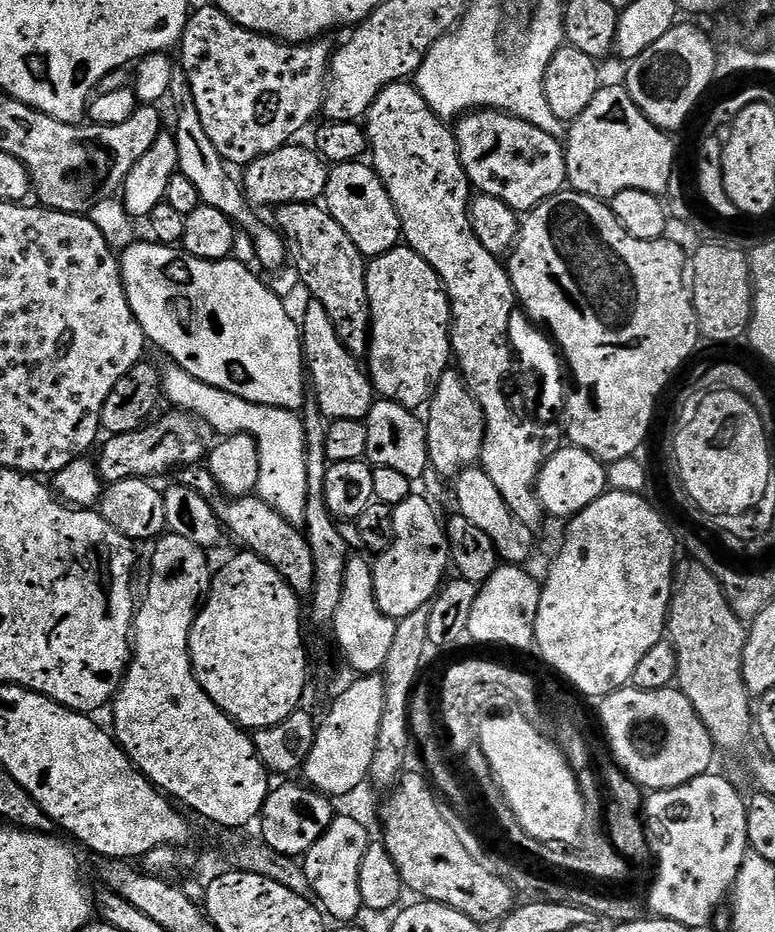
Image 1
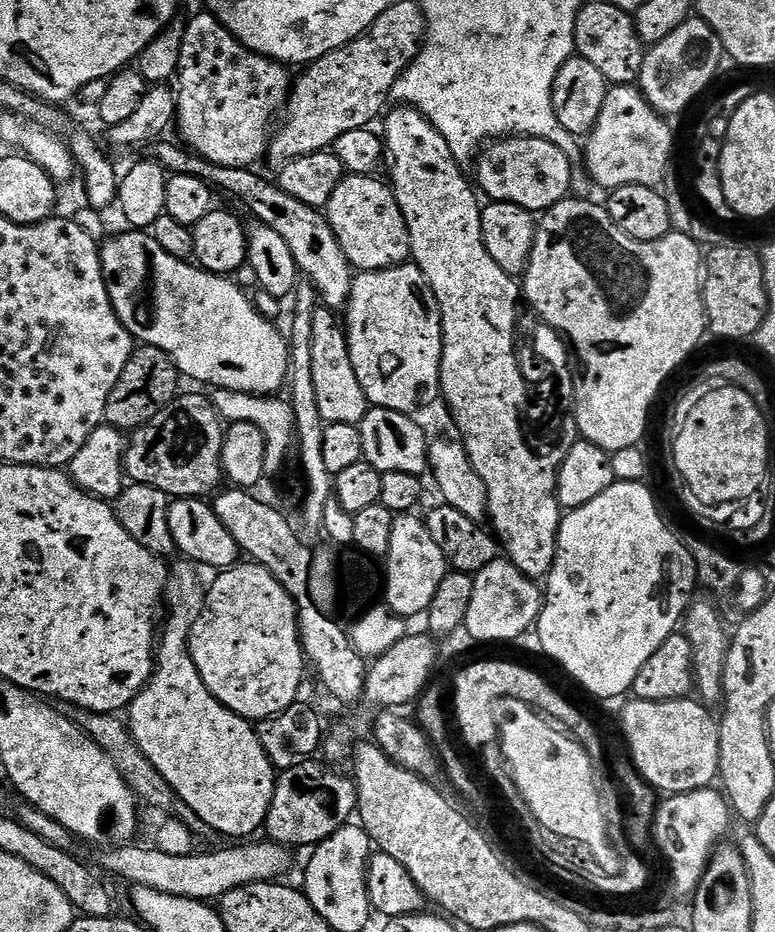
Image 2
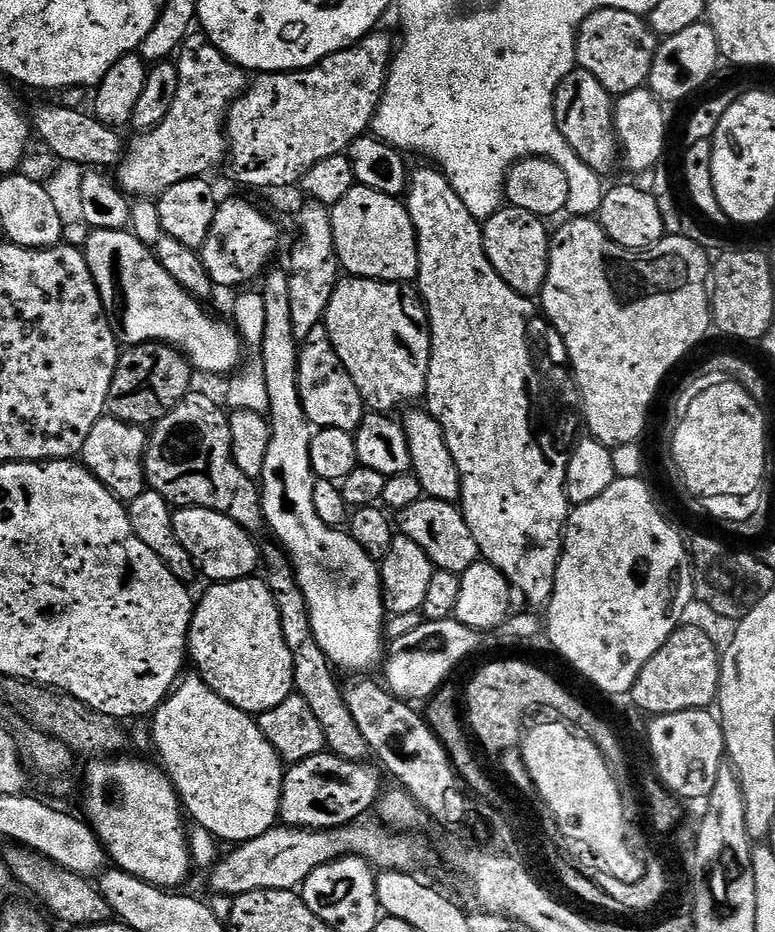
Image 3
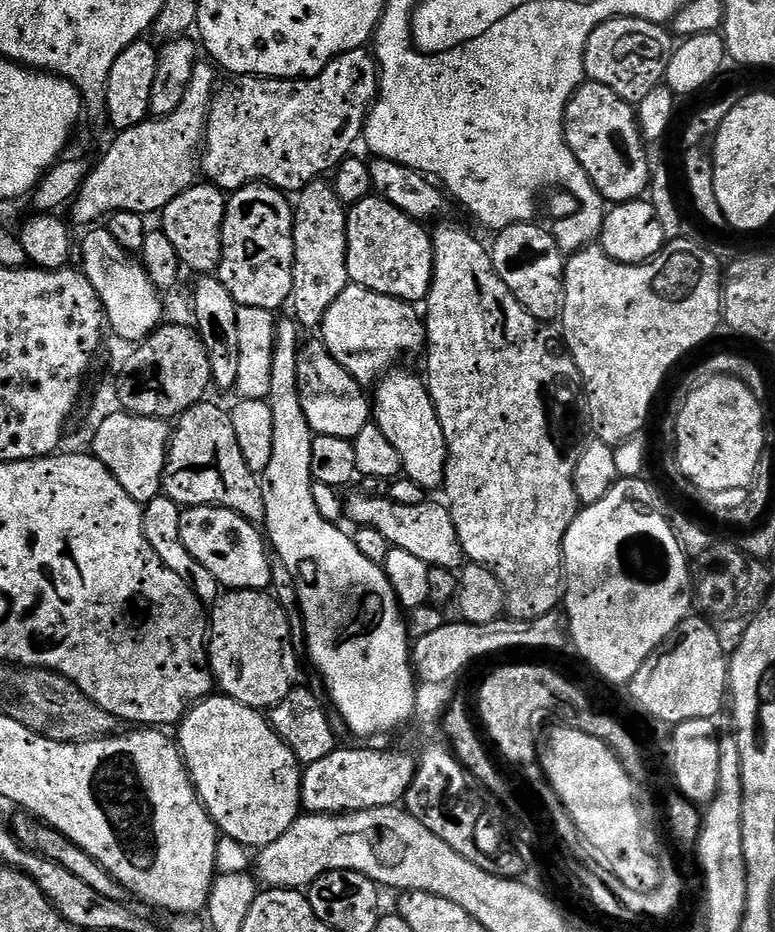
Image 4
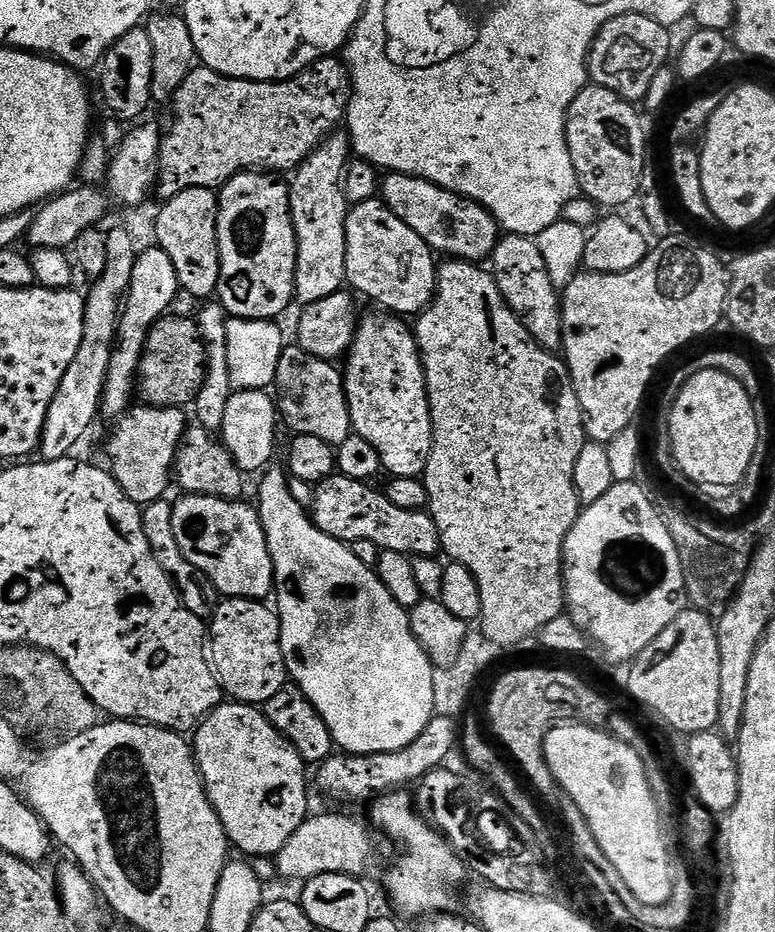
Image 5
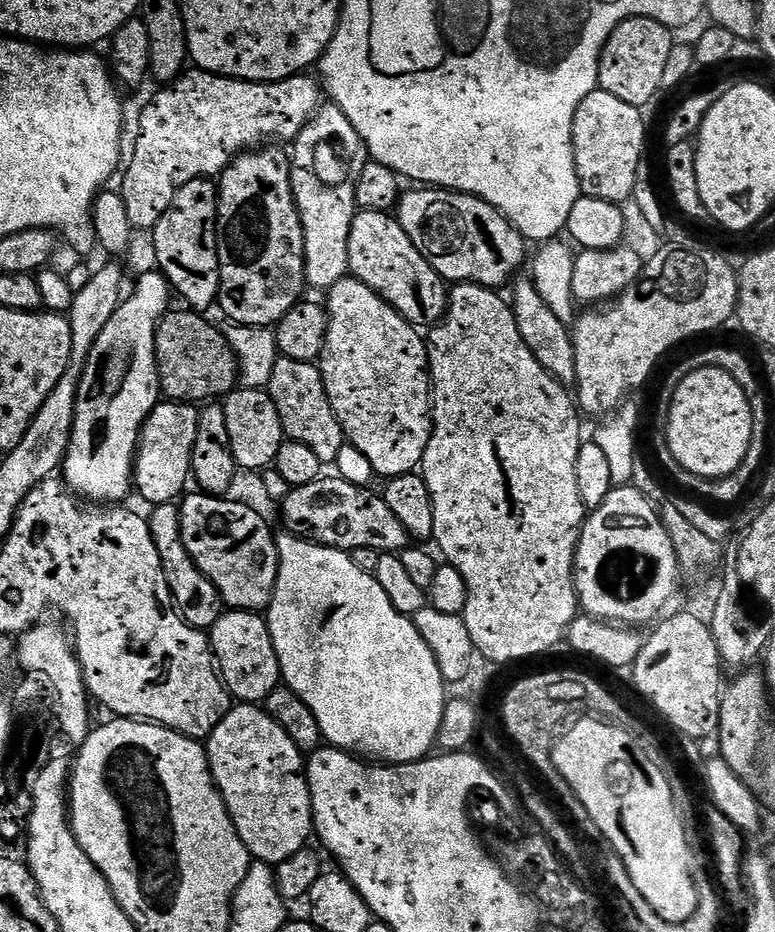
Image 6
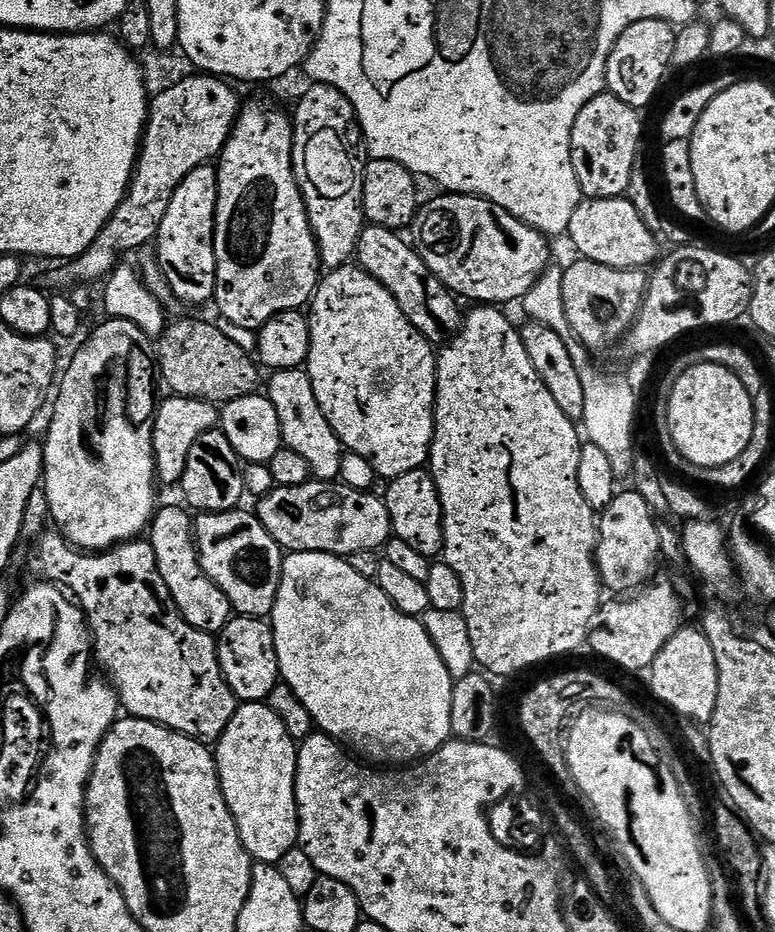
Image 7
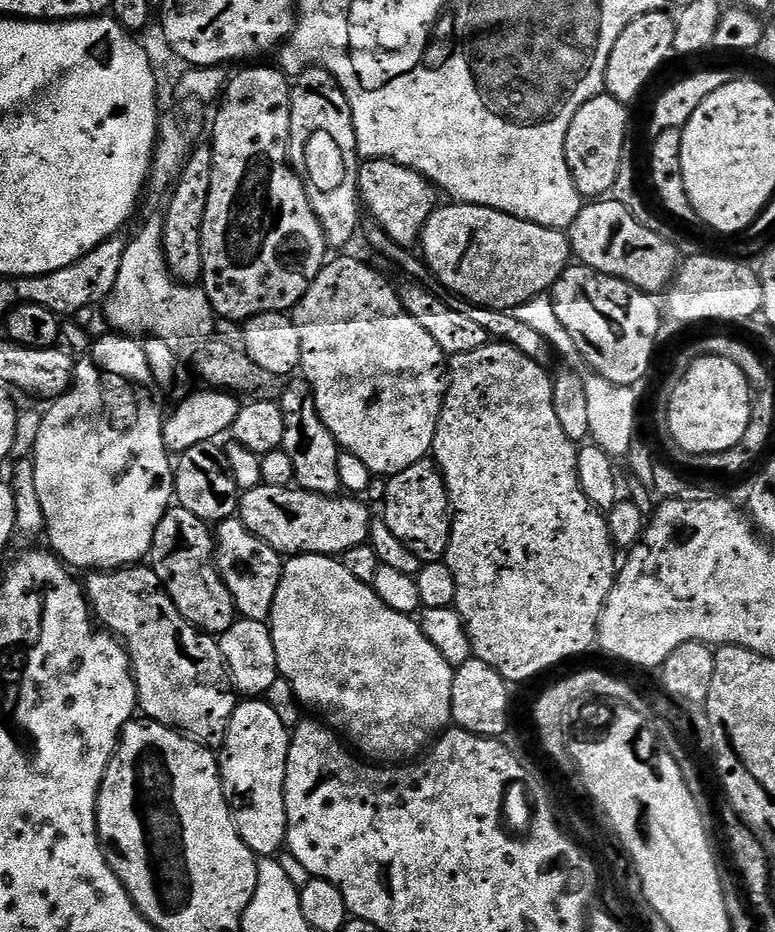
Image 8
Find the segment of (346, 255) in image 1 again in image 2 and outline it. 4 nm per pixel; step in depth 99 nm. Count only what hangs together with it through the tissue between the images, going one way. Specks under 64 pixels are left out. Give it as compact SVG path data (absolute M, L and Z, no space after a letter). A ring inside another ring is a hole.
M163 140L151 141L141 147L141 155L162 166L169 175L190 174L200 177L207 184L229 192L236 200L241 200L252 211L255 219L262 221L270 230L282 234L286 246L290 246L290 254L294 254L294 262L302 273L303 279L316 290L319 303L323 307L340 310L347 305L348 295L352 289L354 269L346 254L342 254L342 246L338 246L338 238L328 224L328 217L321 209L306 206L306 202L298 202L298 198L290 198L279 183L259 176L252 168L235 168L234 166L218 166L181 145Z

